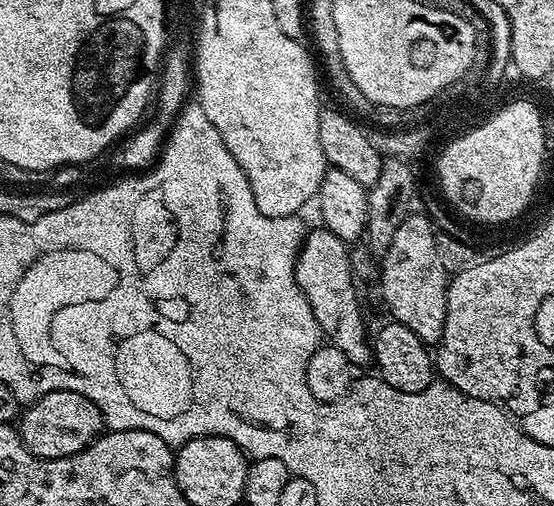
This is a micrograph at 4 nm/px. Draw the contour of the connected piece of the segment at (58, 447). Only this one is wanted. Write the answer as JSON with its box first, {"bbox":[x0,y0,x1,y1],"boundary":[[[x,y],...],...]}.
{"bbox":[18,389,105,459],"boundary":[[[65,389],[50,391],[46,395],[42,395],[38,400],[31,402],[18,418],[18,432],[22,443],[36,457],[45,457],[46,459],[69,457],[82,451],[101,436],[105,429],[104,417],[100,414],[100,408],[90,399],[86,399],[86,395],[78,395],[78,391],[66,391]]]}

